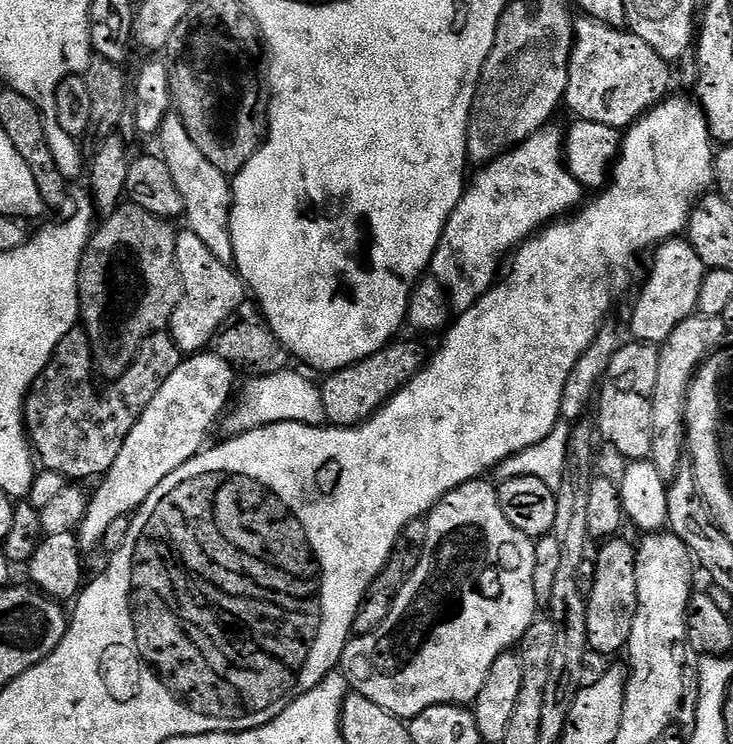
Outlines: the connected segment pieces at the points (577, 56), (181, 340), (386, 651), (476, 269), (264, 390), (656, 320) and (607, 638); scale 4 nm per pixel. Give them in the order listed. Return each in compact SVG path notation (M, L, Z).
M580 18L575 21L576 38L572 42L572 52L568 56L568 81L564 104L573 112L576 120L589 120L602 126L627 130L641 120L651 108L656 107L669 95L672 72L669 61L660 57L654 46L646 46L642 38L624 28L612 28L597 20Z
M177 231L174 258L182 282L182 298L172 315L170 335L180 353L200 354L211 345L222 322L245 303L246 285L229 265L218 262L193 232Z
M487 479L471 480L446 494L440 499L439 504L428 513L428 533L426 534L426 546L424 553L420 555L418 566L414 574L402 586L390 614L386 614L386 622L378 626L365 636L357 636L349 639L347 646L344 647L344 656L340 659L339 667L342 675L348 682L349 689L374 702L374 706L382 706L391 716L397 716L399 720L405 722L413 720L422 710L430 710L430 706L442 706L443 704L459 704L461 706L471 705L482 690L486 682L486 674L490 674L490 666L503 652L515 649L519 645L520 639L530 630L530 626L538 619L538 605L534 596L534 566L535 566L535 543L533 537L522 534L522 530L514 530L510 526L510 518L502 514L502 506L498 502L498 494L493 485L487 484Z
M552 127L540 128L517 148L511 148L497 160L483 165L477 171L480 173L473 180L471 177L470 183L465 187L464 196L458 202L454 214L450 214L432 256L430 272L447 293L446 300L453 313L470 310L470 306L477 304L489 292L498 279L502 261L509 253L545 226L567 217L573 210L581 207L586 196L585 189L581 188L564 165L564 132Z
M293 370L275 372L274 374L270 374L269 376L261 376L259 378L253 379L251 381L252 385L250 385L249 388L245 390L244 397L242 397L240 401L238 401L239 399L235 401L235 404L237 403L236 409L234 409L235 408L235 404L234 404L234 407L231 409L231 411L227 413L226 424L228 420L228 428L230 430L229 433L239 434L242 432L249 432L251 428L262 428L264 427L265 424L314 424L317 426L323 425L325 423L325 419L324 419L324 411L322 410L322 394L320 393L317 381L314 382L312 380L307 380L307 378L304 377L302 373L292 372L292 371Z
M684 238L665 240L655 249L656 257L652 260L652 273L632 308L633 341L642 344L663 344L670 334L674 334L674 326L686 318L690 318L698 306L698 294L702 290L706 271L702 258Z
M625 538L603 541L594 552L594 590L586 597L586 638L589 649L600 656L623 653L634 630L634 614L638 612L638 570L636 548Z

